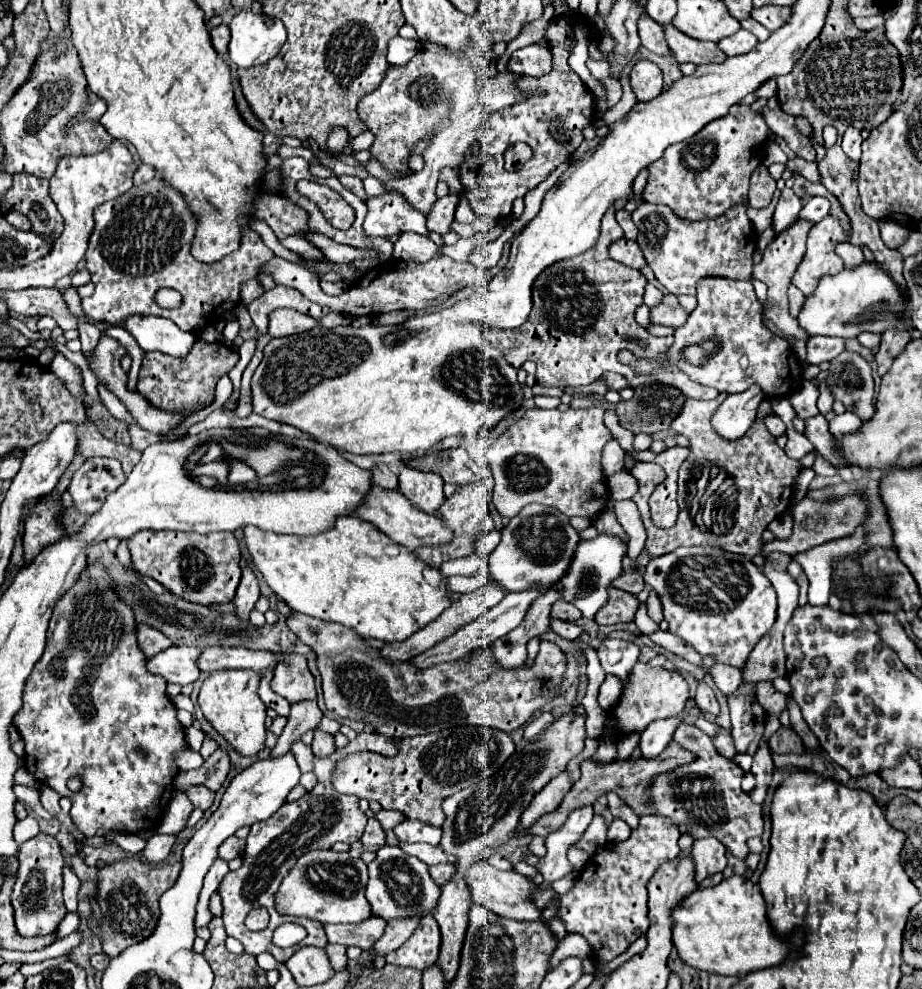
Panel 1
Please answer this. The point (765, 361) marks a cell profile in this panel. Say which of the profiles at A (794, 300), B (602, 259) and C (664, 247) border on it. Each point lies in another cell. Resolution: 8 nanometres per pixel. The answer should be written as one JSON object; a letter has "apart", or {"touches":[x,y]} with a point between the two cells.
{"A":"apart","B":{"touches":[692,379]},"C":{"touches":[718,277]}}

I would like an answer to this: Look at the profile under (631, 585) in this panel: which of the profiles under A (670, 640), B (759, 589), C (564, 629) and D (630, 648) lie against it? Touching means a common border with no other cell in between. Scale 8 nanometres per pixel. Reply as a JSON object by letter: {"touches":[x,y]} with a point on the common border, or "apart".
{"A":"apart","B":{"touches":[643,577]},"C":"apart","D":"apart"}

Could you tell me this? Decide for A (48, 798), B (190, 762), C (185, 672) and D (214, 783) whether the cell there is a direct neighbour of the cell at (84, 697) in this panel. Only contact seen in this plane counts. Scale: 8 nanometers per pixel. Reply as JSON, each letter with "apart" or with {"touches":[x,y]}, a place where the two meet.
{"A":{"touches":[53,789]},"B":{"touches":[173,757]},"C":{"touches":[155,673]},"D":{"touches":[173,779]}}

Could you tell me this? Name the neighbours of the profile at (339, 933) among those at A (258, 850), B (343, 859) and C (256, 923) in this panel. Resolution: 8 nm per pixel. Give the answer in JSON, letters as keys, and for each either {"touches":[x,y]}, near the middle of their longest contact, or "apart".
{"A":{"touches":[325,933]},"B":{"touches":[347,923]},"C":"apart"}

